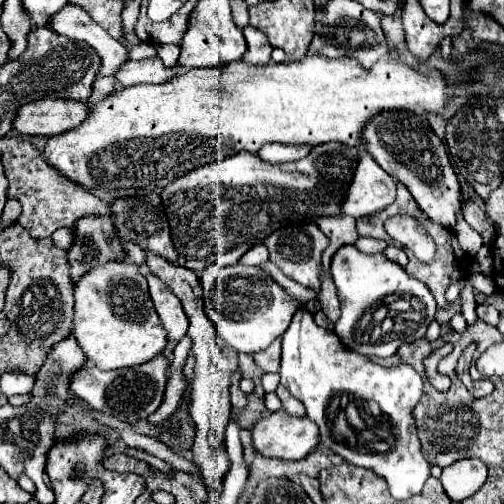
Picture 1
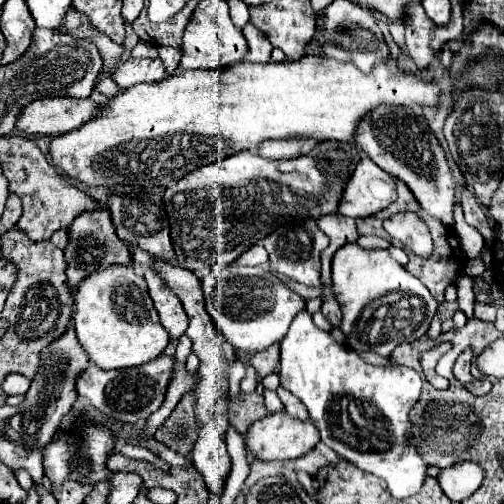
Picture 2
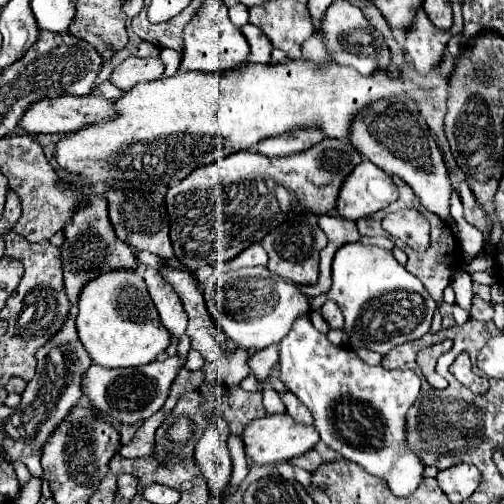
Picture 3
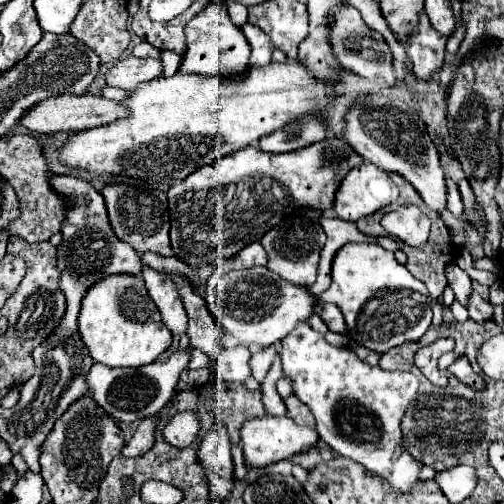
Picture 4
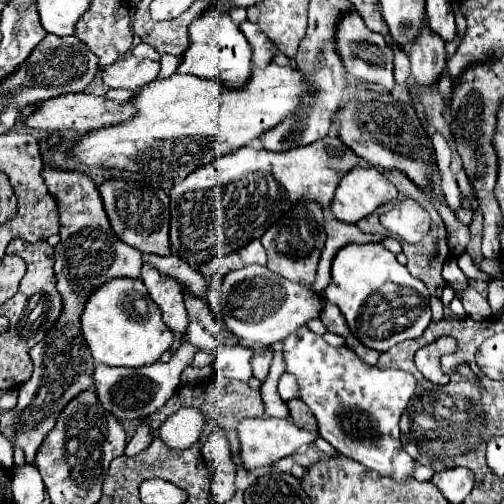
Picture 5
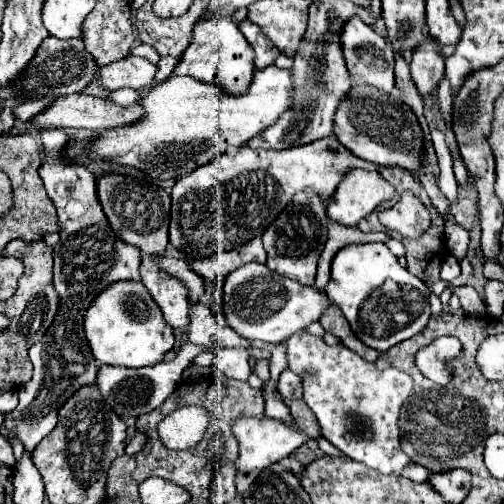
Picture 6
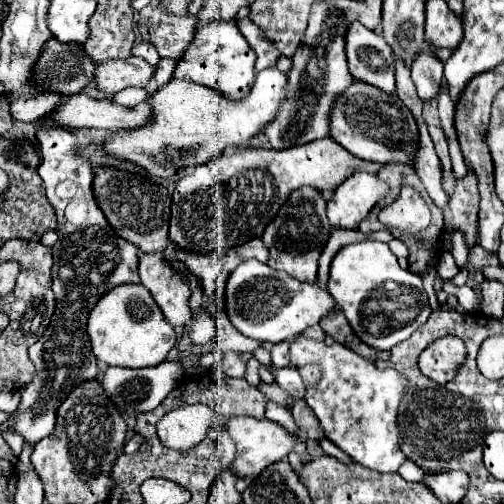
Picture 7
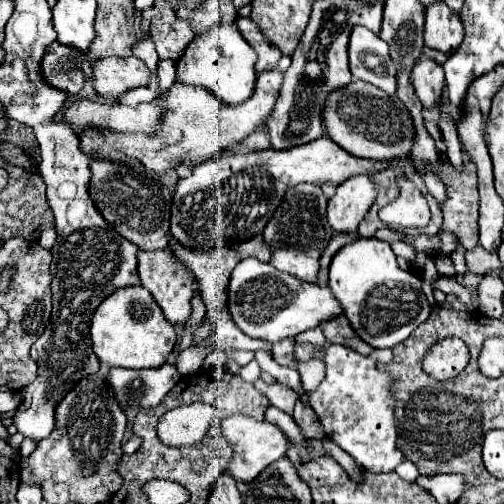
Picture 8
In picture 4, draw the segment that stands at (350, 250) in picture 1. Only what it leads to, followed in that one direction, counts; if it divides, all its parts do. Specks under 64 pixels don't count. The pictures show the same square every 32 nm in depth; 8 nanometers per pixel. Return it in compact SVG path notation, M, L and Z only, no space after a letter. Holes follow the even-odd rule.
M346 244L334 256L332 284L324 294L316 297L316 305L334 302L346 318L350 338L360 346L384 354L392 346L424 336L432 322L430 298L426 294L426 286L416 280L406 266L398 264L392 252L378 244ZM368 324L372 324L368 334L370 340L358 340L364 338Z

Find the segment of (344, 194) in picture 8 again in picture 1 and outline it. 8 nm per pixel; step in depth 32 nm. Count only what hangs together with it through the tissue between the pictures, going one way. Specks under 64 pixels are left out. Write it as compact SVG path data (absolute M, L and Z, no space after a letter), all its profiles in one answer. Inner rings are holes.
M364 150L360 152L360 162L354 178L348 186L346 200L342 204L342 214L352 218L370 216L396 200L396 182L388 176Z

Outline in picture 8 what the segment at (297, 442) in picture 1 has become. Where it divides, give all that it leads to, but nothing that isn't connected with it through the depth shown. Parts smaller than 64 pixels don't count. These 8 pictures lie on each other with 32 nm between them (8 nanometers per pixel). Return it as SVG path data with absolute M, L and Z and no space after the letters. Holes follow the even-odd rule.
M234 414L234 416L224 418L220 422L220 434L224 440L230 442L232 450L234 450L232 458L224 466L224 472L228 472L236 482L244 482L244 484L250 484L268 464L284 458L288 444L290 444L290 440L274 424L270 424L266 420L258 422L250 416L242 416L242 414Z

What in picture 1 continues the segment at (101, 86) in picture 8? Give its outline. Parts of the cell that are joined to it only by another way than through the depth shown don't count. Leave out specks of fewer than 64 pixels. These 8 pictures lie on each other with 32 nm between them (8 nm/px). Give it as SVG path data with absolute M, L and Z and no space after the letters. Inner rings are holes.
M146 58L146 60L126 60L116 72L116 80L120 86L134 86L134 84L162 84L170 78L174 78L178 72L176 68L166 68L162 60L156 58Z

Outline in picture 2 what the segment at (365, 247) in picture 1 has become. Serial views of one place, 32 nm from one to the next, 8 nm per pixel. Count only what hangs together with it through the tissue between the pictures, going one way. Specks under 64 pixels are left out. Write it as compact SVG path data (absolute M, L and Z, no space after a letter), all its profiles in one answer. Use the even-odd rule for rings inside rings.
M360 236L358 244L364 248L390 248L390 240L386 238L374 238L374 236Z

